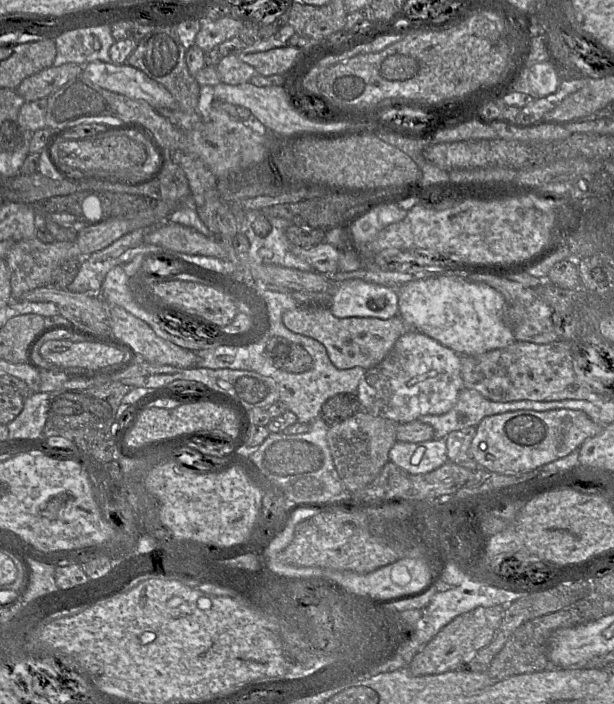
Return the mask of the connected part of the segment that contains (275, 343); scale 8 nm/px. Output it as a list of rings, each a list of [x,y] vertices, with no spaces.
[[[277,336],[267,340],[266,358],[275,367],[289,373],[306,372],[313,366],[311,355],[302,346]]]

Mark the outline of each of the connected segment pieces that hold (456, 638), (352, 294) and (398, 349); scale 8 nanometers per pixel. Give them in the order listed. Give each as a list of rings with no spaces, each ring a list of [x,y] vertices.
[[[507,606],[477,607],[454,618],[414,657],[409,665],[411,673],[414,676],[424,676],[466,669],[476,653],[493,640]]]
[[[360,279],[345,280],[331,291],[330,311],[337,318],[389,319],[398,315],[397,289]]]
[[[409,331],[398,338],[382,362],[365,370],[356,394],[331,397],[322,406],[320,417],[331,426],[358,411],[366,411],[398,423],[408,423],[423,415],[448,412],[463,388],[460,355],[424,333]]]

